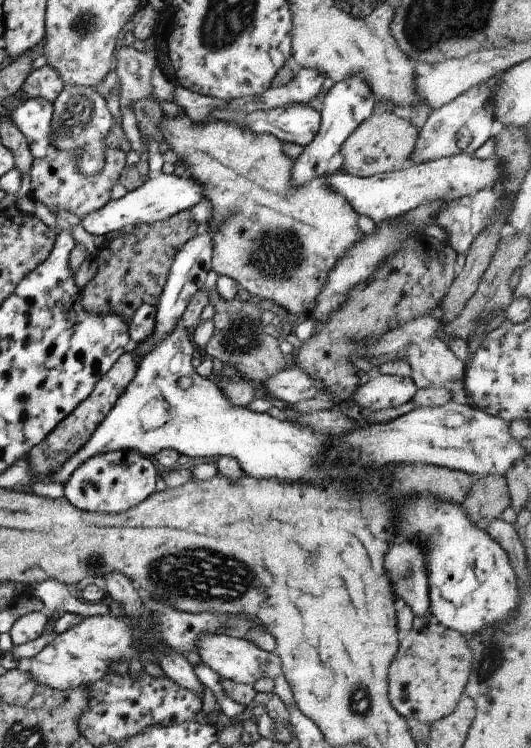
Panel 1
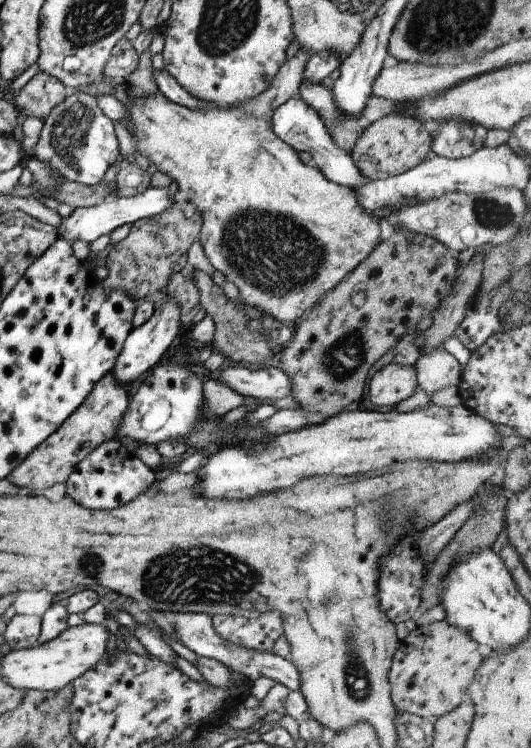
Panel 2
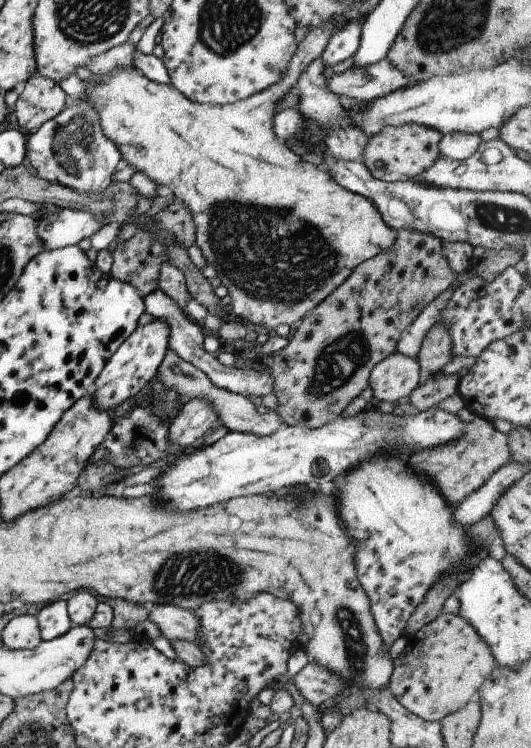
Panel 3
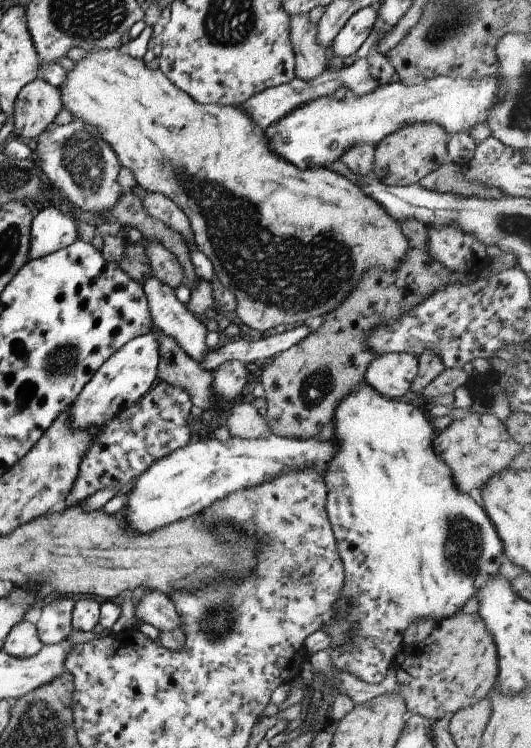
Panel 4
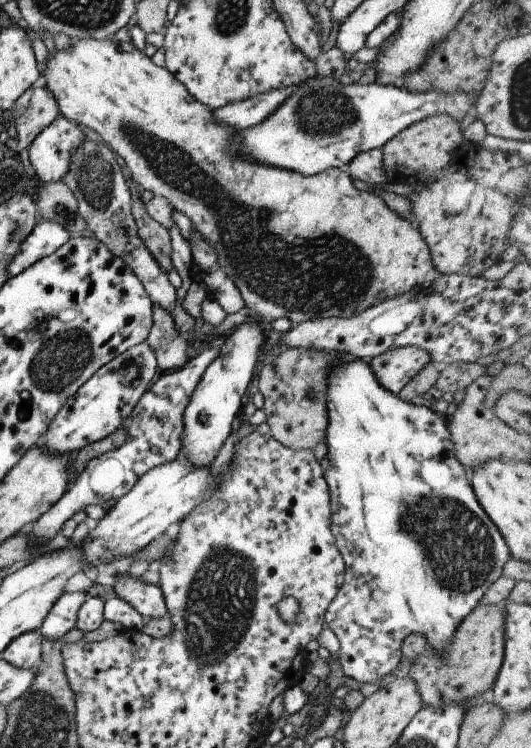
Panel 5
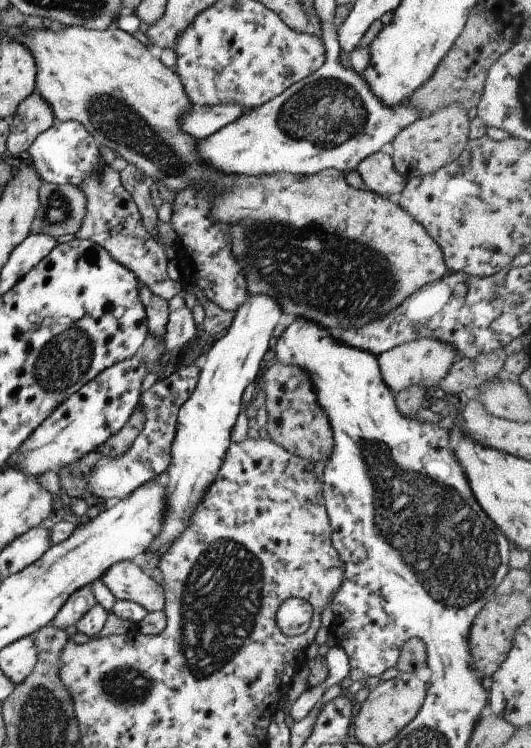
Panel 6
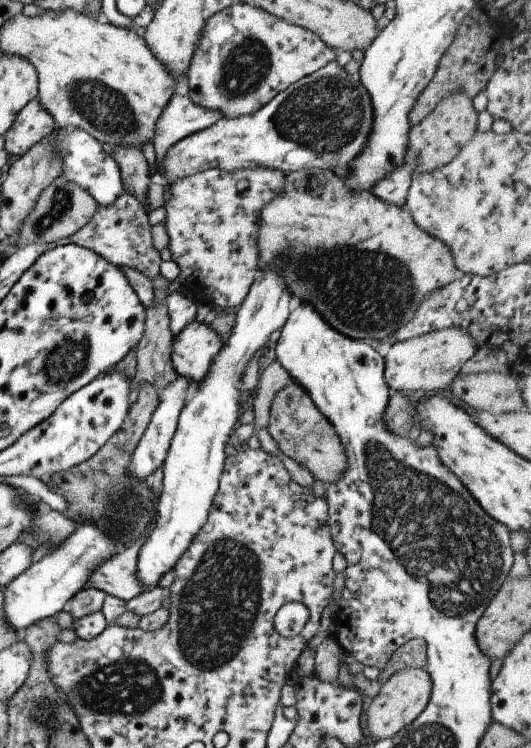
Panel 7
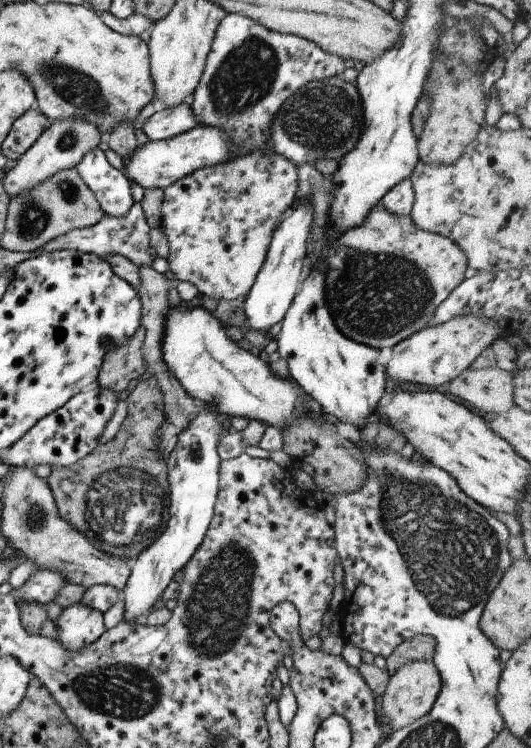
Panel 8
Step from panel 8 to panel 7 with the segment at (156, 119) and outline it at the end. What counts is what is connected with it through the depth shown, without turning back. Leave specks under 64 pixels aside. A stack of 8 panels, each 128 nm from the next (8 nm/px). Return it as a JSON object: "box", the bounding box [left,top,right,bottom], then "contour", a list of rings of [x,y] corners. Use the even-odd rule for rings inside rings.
{"box":[152,76,223,160],"contour":[[[187,76],[178,78],[173,97],[165,105],[165,109],[162,110],[156,122],[152,144],[157,160],[164,157],[172,145],[179,140],[194,132],[204,130],[223,117],[219,112],[204,110],[196,106],[190,98],[188,84]]]}

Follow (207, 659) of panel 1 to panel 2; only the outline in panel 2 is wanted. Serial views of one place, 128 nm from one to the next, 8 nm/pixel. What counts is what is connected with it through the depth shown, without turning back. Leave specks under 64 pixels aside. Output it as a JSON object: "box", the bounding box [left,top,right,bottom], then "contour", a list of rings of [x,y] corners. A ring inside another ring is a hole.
{"box":[170,612,300,692],"contour":[[[178,612],[170,614],[170,620],[178,639],[186,645],[197,656],[204,656],[206,658],[214,658],[224,664],[230,670],[242,674],[247,679],[248,683],[258,680],[260,676],[266,676],[274,682],[283,684],[289,691],[296,690],[300,692],[300,674],[296,670],[296,666],[292,664],[289,659],[282,658],[274,652],[258,652],[258,650],[248,650],[248,648],[240,648],[236,643],[222,640],[216,634],[213,627],[213,621],[207,613],[188,613]]]}

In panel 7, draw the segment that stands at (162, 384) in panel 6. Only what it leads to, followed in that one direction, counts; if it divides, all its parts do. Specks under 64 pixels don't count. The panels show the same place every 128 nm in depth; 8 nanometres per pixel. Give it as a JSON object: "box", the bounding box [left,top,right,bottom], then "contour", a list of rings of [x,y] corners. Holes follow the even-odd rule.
{"box":[128,376,190,482],"contour":[[[179,376],[178,380],[174,380],[172,384],[168,384],[168,386],[164,387],[164,390],[158,393],[158,408],[156,412],[152,414],[152,420],[150,424],[148,424],[144,436],[141,438],[132,455],[132,462],[130,463],[130,468],[128,468],[132,476],[131,480],[133,478],[136,482],[138,480],[145,480],[150,474],[154,474],[154,472],[164,464],[172,437],[177,429],[181,410],[186,404],[184,400],[186,400],[188,386],[190,386],[190,382],[188,382],[186,378]]]}

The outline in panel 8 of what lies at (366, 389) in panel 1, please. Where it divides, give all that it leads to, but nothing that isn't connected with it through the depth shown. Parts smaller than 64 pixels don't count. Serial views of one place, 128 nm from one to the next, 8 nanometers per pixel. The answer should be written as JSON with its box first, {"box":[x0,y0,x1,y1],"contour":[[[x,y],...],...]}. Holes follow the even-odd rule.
{"box":[385,315,503,388],"contour":[[[470,315],[454,317],[442,324],[426,327],[418,334],[393,346],[392,359],[385,367],[385,373],[388,379],[394,380],[397,384],[410,382],[428,388],[438,388],[462,374],[479,354],[501,337],[503,337],[502,328],[494,318],[486,320],[484,316],[476,318]]]}

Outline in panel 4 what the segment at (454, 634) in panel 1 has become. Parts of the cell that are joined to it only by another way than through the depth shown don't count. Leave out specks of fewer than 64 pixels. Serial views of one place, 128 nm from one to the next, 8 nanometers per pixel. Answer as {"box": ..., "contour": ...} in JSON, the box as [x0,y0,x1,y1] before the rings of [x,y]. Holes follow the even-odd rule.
{"box":[398,612,499,720],"contour":[[[458,612],[442,622],[435,623],[430,636],[424,642],[409,648],[408,655],[410,663],[405,667],[411,670],[410,682],[400,684],[398,690],[406,702],[408,713],[420,714],[428,720],[442,720],[450,712],[458,712],[480,702],[490,694],[497,683],[499,664],[496,644],[478,613]]]}

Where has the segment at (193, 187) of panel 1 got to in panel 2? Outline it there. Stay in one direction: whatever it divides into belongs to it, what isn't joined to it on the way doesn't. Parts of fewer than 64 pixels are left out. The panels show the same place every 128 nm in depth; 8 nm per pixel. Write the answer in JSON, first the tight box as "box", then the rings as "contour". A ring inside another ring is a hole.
{"box":[58,187,174,243],"contour":[[[168,187],[151,188],[144,194],[137,194],[133,197],[120,197],[119,195],[112,201],[103,201],[99,205],[93,207],[75,207],[70,216],[63,218],[58,230],[58,238],[64,237],[64,240],[74,243],[76,240],[84,240],[84,242],[92,242],[96,238],[100,238],[102,234],[111,234],[118,226],[124,224],[134,224],[142,218],[152,218],[156,214],[166,212],[174,206],[174,196],[170,194]]]}

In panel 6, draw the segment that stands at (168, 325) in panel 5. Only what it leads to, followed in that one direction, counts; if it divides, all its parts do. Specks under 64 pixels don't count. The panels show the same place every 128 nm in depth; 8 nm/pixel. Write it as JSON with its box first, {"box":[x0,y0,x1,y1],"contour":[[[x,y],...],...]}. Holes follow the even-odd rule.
{"box":[138,279,169,338],"contour":[[[138,279],[138,292],[146,309],[149,334],[160,338],[165,336],[169,316],[169,301],[150,292],[150,288]]]}

